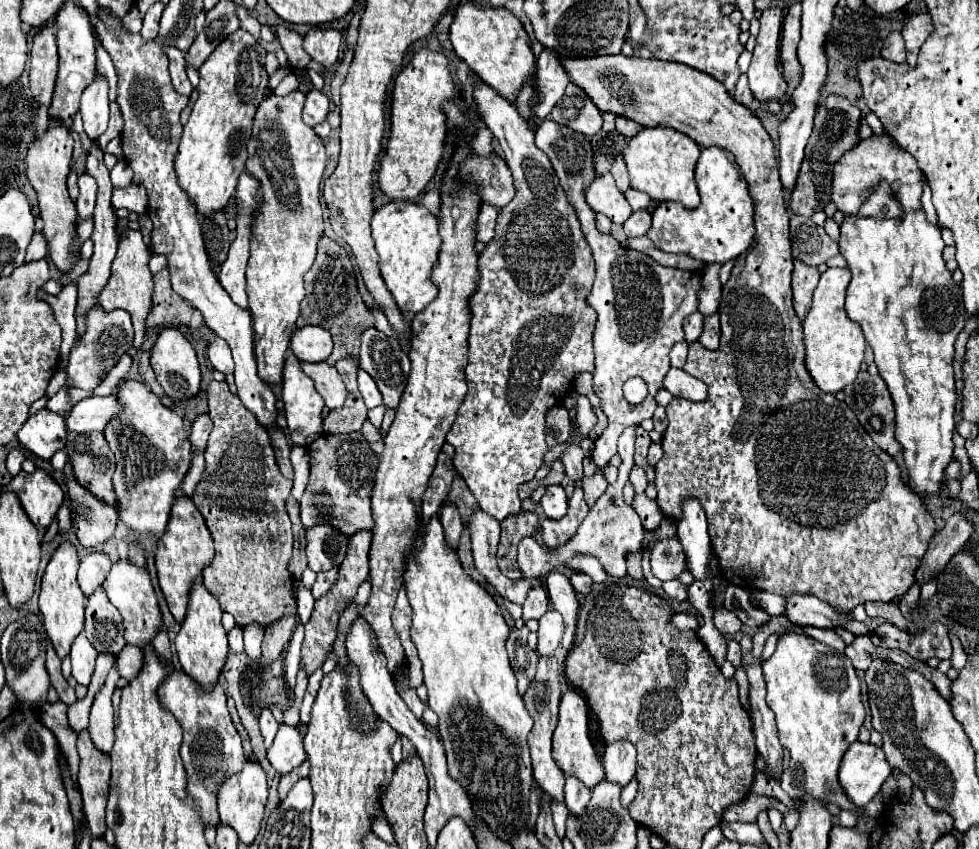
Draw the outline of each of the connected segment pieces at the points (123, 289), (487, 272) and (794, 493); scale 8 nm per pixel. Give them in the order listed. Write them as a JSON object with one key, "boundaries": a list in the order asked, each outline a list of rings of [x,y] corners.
{"boundaries":[[[[118,219],[118,253],[116,259],[112,263],[112,275],[106,283],[106,287],[100,291],[98,303],[102,305],[104,311],[112,311],[112,309],[124,309],[132,315],[132,325],[134,325],[134,347],[142,347],[144,343],[144,335],[146,335],[146,315],[150,311],[152,305],[152,273],[148,269],[148,261],[150,261],[150,253],[148,247],[142,241],[142,233],[134,231],[128,227],[126,219]]],[[[472,75],[472,81],[474,107],[504,151],[504,159],[514,177],[516,195],[512,203],[498,213],[496,235],[478,257],[478,285],[468,301],[472,315],[466,365],[468,393],[446,441],[456,449],[452,459],[454,469],[464,477],[468,489],[478,499],[478,505],[488,515],[502,521],[506,515],[520,511],[522,501],[518,499],[518,487],[532,481],[536,471],[544,465],[544,455],[548,451],[544,441],[546,413],[564,403],[578,373],[594,371],[592,337],[596,311],[586,305],[594,281],[594,259],[574,209],[558,185],[550,159],[534,143],[534,131],[528,121],[478,75]]],[[[600,55],[600,57],[586,57],[586,59],[566,59],[564,57],[562,63],[564,63],[570,79],[590,95],[590,99],[596,103],[596,107],[600,111],[612,111],[616,115],[628,117],[628,119],[640,123],[642,127],[672,127],[672,129],[688,135],[688,137],[692,137],[700,147],[718,145],[726,151],[732,151],[738,165],[740,165],[742,175],[748,181],[748,189],[750,189],[750,195],[752,195],[754,205],[756,205],[756,239],[754,239],[750,251],[746,251],[744,261],[736,259],[736,267],[732,269],[728,283],[722,287],[722,303],[720,303],[720,309],[718,309],[720,323],[722,323],[720,347],[716,351],[708,351],[702,345],[690,345],[688,359],[686,359],[686,365],[684,365],[686,373],[690,373],[692,377],[696,377],[696,379],[700,379],[708,385],[708,399],[704,403],[692,403],[688,399],[672,399],[670,405],[666,407],[668,429],[662,435],[664,457],[654,467],[656,469],[654,485],[658,489],[656,503],[660,505],[664,517],[678,521],[682,517],[682,503],[690,497],[696,497],[700,501],[702,509],[706,511],[706,517],[708,517],[708,531],[710,531],[714,553],[716,553],[718,563],[720,563],[722,577],[730,585],[744,587],[746,591],[768,591],[768,593],[782,595],[782,597],[814,595],[822,601],[832,603],[834,607],[842,607],[844,611],[852,611],[858,603],[866,603],[866,601],[894,601],[896,597],[902,597],[910,589],[914,573],[920,565],[920,559],[924,557],[928,543],[936,533],[936,519],[926,509],[922,499],[918,495],[914,495],[904,485],[896,461],[866,435],[866,431],[862,429],[862,425],[858,423],[858,419],[850,411],[850,407],[844,401],[838,401],[834,395],[818,391],[818,387],[814,387],[814,379],[810,377],[810,373],[806,369],[806,347],[804,347],[804,339],[802,339],[802,323],[796,317],[796,311],[792,307],[792,287],[790,287],[792,247],[790,247],[790,235],[788,235],[790,215],[786,211],[784,191],[782,191],[780,177],[778,177],[776,149],[774,149],[770,135],[762,127],[760,119],[748,107],[744,107],[742,103],[732,99],[728,95],[728,91],[722,87],[722,83],[718,83],[710,75],[694,71],[692,67],[686,67],[686,65],[668,63],[668,61],[662,63],[660,59],[624,57],[624,55],[618,55],[618,57],[616,55]]]]}

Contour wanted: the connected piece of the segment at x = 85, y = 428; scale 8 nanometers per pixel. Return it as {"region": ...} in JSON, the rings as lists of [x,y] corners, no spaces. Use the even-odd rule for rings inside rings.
{"region":[[[116,395],[110,397],[86,397],[78,401],[66,417],[66,431],[86,435],[92,431],[104,431],[106,423],[120,411]]]}

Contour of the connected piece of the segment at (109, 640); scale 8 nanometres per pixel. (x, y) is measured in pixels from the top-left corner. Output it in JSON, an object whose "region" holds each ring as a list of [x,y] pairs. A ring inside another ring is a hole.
{"region":[[[100,585],[86,603],[86,637],[98,653],[118,655],[124,645],[124,621]]]}

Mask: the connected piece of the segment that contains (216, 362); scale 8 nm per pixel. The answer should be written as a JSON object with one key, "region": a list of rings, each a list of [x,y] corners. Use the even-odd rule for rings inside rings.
{"region":[[[214,337],[210,341],[208,347],[208,359],[214,365],[214,369],[218,369],[224,375],[232,375],[234,373],[234,361],[232,361],[232,351],[228,347],[228,343],[220,337]]]}

